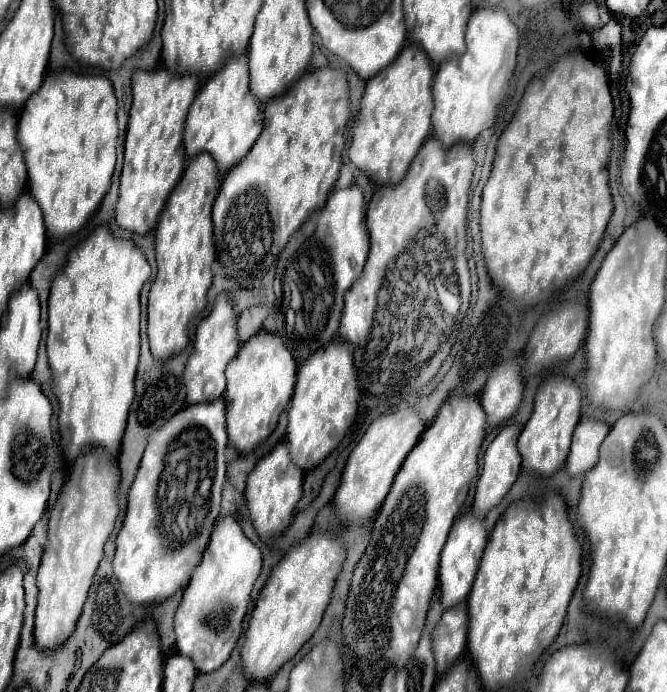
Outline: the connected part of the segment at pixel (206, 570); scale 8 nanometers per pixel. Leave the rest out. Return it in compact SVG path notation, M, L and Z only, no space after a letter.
M224 516L214 524L208 548L190 582L182 594L182 602L174 616L176 648L180 654L192 658L198 672L214 672L228 658L236 646L242 620L250 602L252 586L262 568L260 550L242 534L242 528L234 516Z

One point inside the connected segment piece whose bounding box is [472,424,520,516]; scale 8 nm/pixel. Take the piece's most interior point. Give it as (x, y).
(501, 463)

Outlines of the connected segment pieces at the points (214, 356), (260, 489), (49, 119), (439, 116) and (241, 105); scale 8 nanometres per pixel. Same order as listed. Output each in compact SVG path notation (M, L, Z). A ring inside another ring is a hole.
M220 294L214 300L214 306L212 306L210 314L196 328L194 348L192 348L192 354L186 362L186 370L184 370L186 404L208 402L208 400L220 398L224 394L224 386L226 386L224 368L228 366L228 362L240 350L240 340L238 340L238 334L236 334L236 322L238 322L238 314L234 312L232 298L228 294Z
M286 442L276 444L274 450L254 466L254 470L248 474L244 496L250 510L252 526L260 538L268 540L276 534L282 534L290 526L292 512L302 498L302 470L292 464Z
M46 74L40 92L22 108L18 142L30 174L30 194L40 204L48 236L54 240L78 232L110 188L118 138L116 108L110 80L68 74Z
M476 8L466 26L466 52L462 56L452 56L444 60L434 78L434 112L432 112L432 132L440 138L444 148L466 140L472 142L482 130L494 124L496 112L508 92L508 80L512 78L518 52L518 28L500 8Z
M230 56L198 92L190 106L184 132L184 146L190 158L208 152L216 160L220 172L228 172L250 152L262 132L262 110L248 88L248 80L248 56Z

